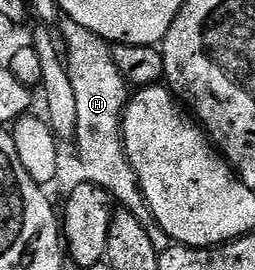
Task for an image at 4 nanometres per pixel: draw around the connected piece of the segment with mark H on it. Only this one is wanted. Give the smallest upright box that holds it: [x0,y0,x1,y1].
[60,18,171,253]

